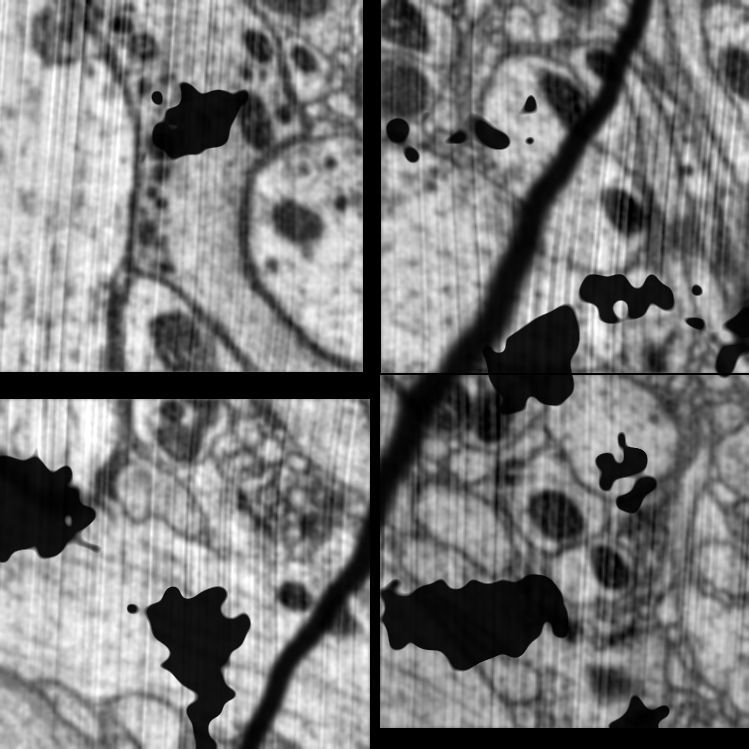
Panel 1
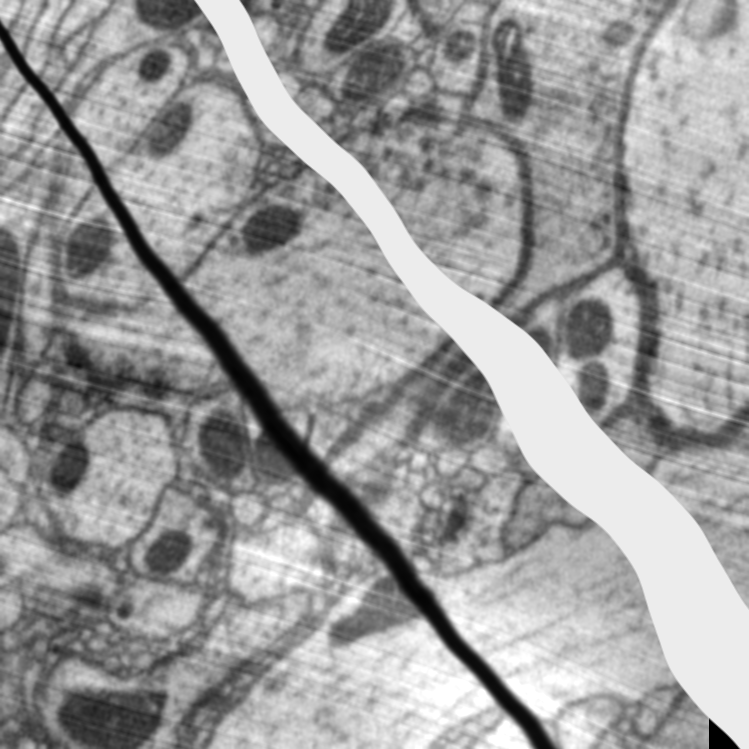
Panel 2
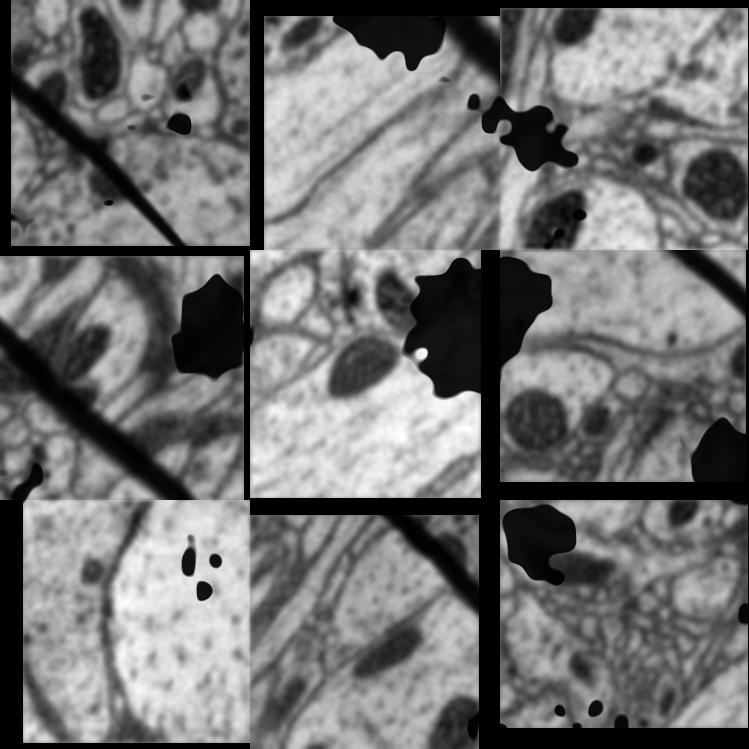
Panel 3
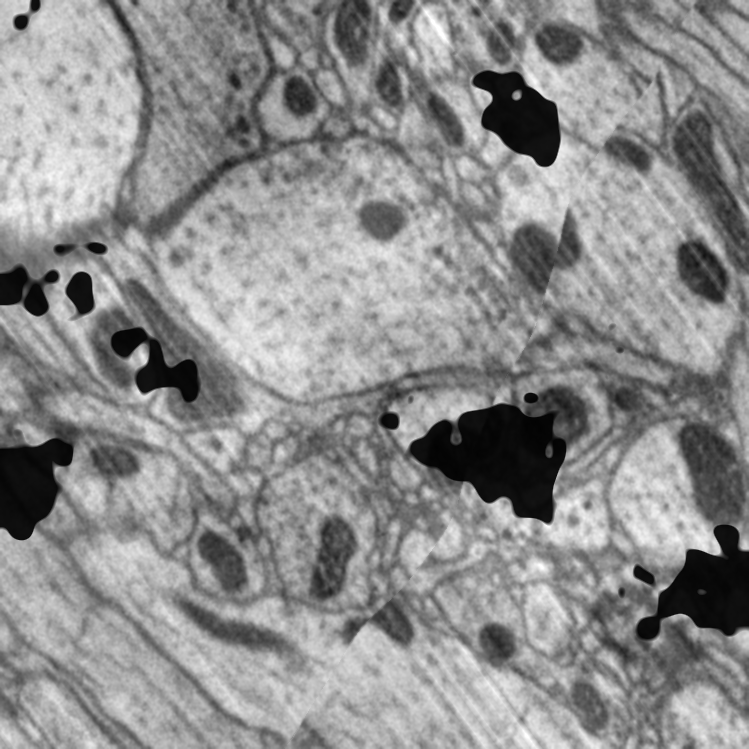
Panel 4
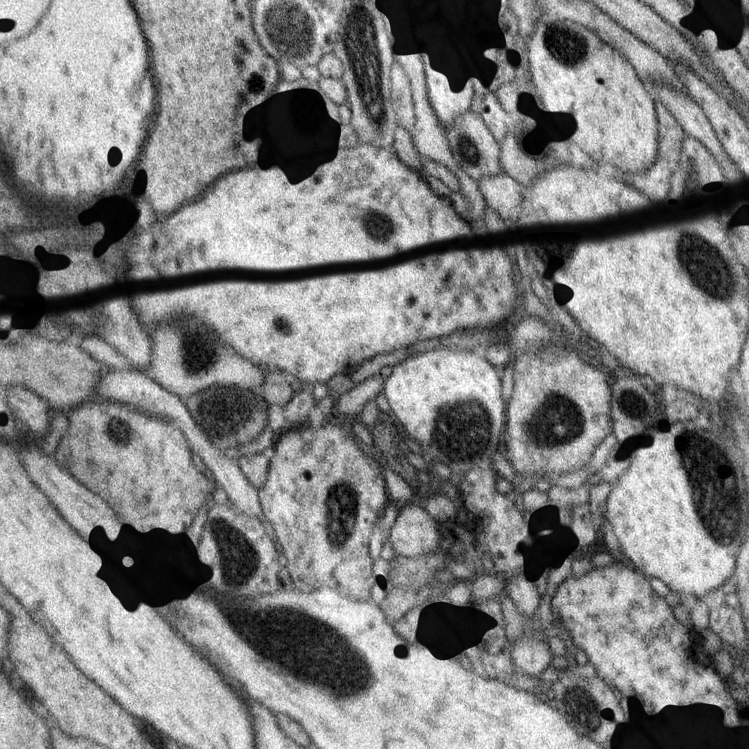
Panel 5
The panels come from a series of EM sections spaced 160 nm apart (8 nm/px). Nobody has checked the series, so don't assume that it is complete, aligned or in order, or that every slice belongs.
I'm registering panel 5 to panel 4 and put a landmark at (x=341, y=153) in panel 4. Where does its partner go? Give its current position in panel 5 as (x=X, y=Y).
(x=352, y=158)

